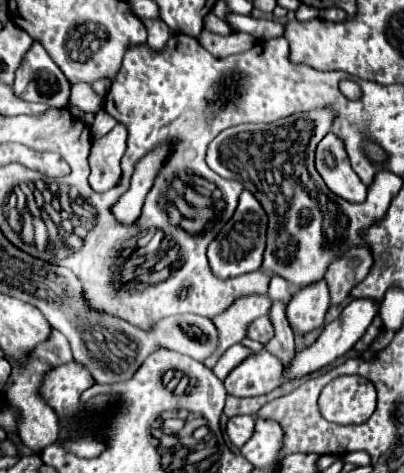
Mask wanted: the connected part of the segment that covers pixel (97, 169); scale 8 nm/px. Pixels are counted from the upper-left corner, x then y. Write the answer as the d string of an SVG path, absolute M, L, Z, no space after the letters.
M114 126L104 138L96 140L90 154L90 186L98 192L110 190L120 182L120 160L126 152L126 126Z

